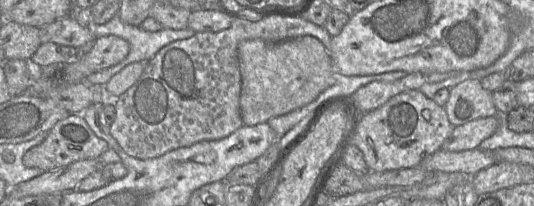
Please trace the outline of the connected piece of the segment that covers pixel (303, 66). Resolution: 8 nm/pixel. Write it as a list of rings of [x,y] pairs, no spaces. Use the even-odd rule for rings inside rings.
[[[300,36],[283,41],[243,40],[237,46],[241,74],[240,115],[244,125],[254,126],[270,118],[287,114],[315,100],[321,92],[336,83],[332,59],[326,47],[313,36]]]

